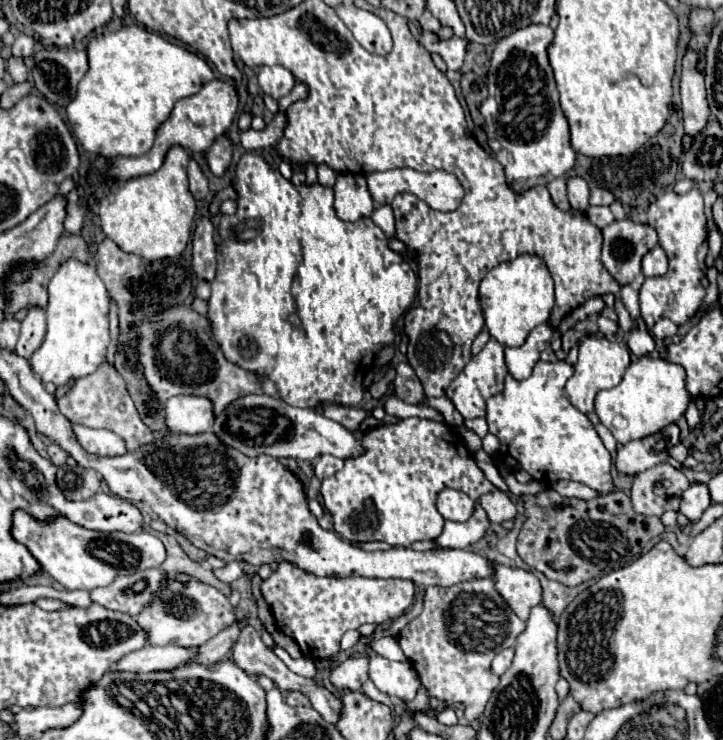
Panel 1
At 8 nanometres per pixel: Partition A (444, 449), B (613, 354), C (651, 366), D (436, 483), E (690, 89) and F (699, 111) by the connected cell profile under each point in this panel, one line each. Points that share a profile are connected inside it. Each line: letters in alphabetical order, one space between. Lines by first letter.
A D
B
C
E F

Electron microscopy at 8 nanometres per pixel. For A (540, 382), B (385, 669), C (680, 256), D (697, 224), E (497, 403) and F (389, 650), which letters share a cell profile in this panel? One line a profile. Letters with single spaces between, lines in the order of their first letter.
A E
B
C D
F

